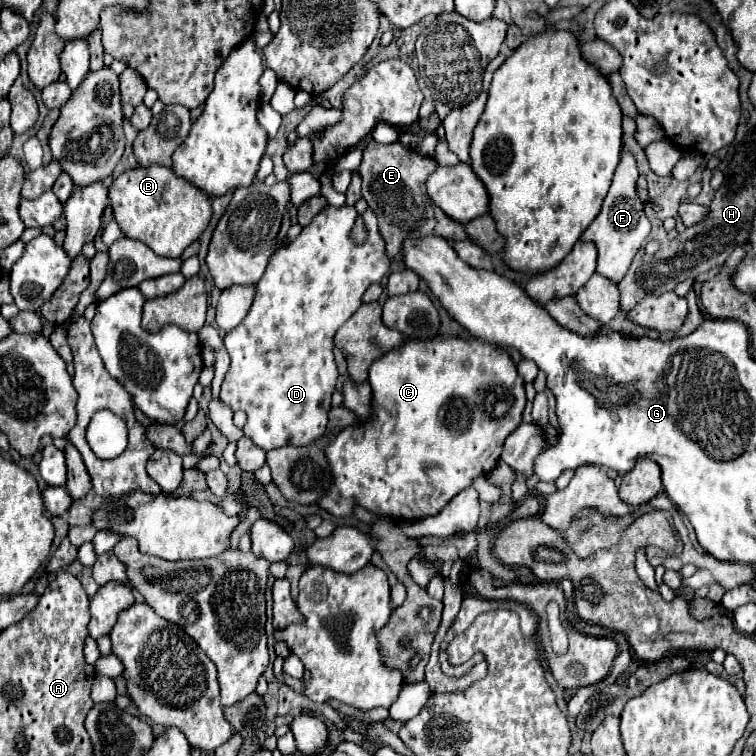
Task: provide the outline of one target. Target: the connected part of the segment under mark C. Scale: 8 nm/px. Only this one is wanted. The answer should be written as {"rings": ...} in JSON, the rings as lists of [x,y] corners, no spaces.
{"rings":[[[436,336],[432,340],[406,340],[404,346],[398,346],[396,350],[390,350],[384,354],[384,358],[378,358],[370,370],[368,370],[368,384],[372,386],[372,414],[368,420],[360,420],[356,426],[346,426],[344,430],[338,432],[338,436],[326,446],[324,456],[328,458],[330,464],[330,490],[320,498],[318,506],[336,518],[348,518],[354,516],[354,508],[364,508],[368,512],[380,514],[380,516],[390,516],[396,522],[414,522],[426,516],[436,516],[448,502],[454,498],[460,490],[472,486],[474,478],[478,476],[488,476],[492,468],[496,466],[504,440],[508,434],[512,434],[520,422],[522,422],[522,412],[526,406],[526,396],[524,396],[524,380],[518,376],[516,364],[498,346],[492,346],[488,342],[470,338],[466,340],[464,336]]]}

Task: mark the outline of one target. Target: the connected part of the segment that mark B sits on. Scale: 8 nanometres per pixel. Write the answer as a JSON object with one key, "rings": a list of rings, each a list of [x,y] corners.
{"rings":[[[160,164],[124,170],[108,184],[108,198],[124,236],[144,242],[166,258],[180,258],[186,246],[200,238],[212,216],[210,198]]]}

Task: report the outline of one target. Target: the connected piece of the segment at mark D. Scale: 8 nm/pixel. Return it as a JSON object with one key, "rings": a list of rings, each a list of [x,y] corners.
{"rings":[[[346,204],[340,208],[326,206],[320,214],[316,214],[316,218],[302,228],[298,238],[286,242],[270,258],[246,318],[224,336],[224,344],[230,354],[230,368],[224,376],[220,398],[232,410],[244,410],[248,414],[244,436],[254,440],[254,444],[266,452],[288,444],[306,446],[324,434],[328,424],[330,396],[338,378],[338,368],[332,354],[334,334],[362,306],[364,290],[390,274],[390,260],[378,234],[376,214],[370,208],[362,214],[366,228],[366,240],[362,244],[356,244],[350,238],[356,218],[358,214],[354,206]]]}

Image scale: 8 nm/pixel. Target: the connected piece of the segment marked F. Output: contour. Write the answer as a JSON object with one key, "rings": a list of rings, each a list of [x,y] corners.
{"rings":[[[622,152],[620,164],[614,174],[614,182],[610,186],[608,196],[604,198],[604,206],[600,214],[594,218],[594,222],[580,236],[582,242],[596,244],[596,250],[598,250],[596,272],[610,278],[612,282],[620,282],[624,278],[624,274],[628,272],[632,264],[634,254],[638,252],[638,248],[644,244],[644,240],[650,234],[650,220],[644,214],[642,200],[636,196],[636,178],[638,178],[636,160],[630,154]]]}

